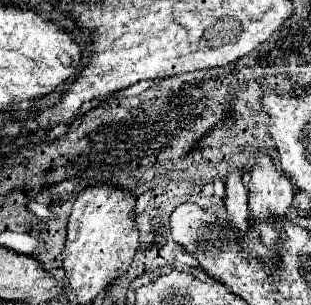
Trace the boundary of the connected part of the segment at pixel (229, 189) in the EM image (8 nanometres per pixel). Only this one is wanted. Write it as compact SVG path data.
M230 168L226 176L226 208L232 216L234 226L244 234L248 230L248 190L242 182L242 174L238 168Z

